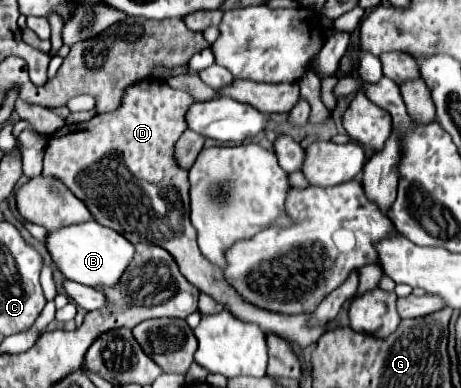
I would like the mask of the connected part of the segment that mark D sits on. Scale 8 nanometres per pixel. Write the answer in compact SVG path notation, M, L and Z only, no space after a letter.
M157 78L139 80L139 82L125 88L121 104L119 104L117 110L97 114L95 118L91 118L89 122L83 122L83 124L69 124L69 126L65 124L63 128L59 128L49 138L43 174L55 176L61 182L65 182L65 186L69 186L69 190L81 202L85 202L85 206L93 214L95 222L99 222L101 226L117 230L131 244L143 242L143 244L155 244L155 246L165 248L175 258L181 274L193 286L197 286L201 292L211 294L217 302L225 304L225 308L231 310L243 322L257 322L265 332L273 332L273 334L277 334L277 336L281 336L289 342L299 344L301 348L305 348L309 344L315 344L319 340L319 336L325 332L325 328L321 328L321 326L317 326L315 330L309 328L307 326L307 322L309 322L307 314L301 314L301 316L273 314L273 312L261 310L257 306L251 306L243 298L237 298L235 290L231 290L229 284L225 282L223 272L219 270L219 266L211 264L201 254L201 250L197 246L197 230L193 228L193 224L189 220L187 170L181 170L177 166L177 162L173 162L173 148L175 148L175 142L179 140L179 136L187 130L185 112L189 110L191 104L193 104L193 98L189 94L185 94L183 90L171 88L167 82L161 82Z

